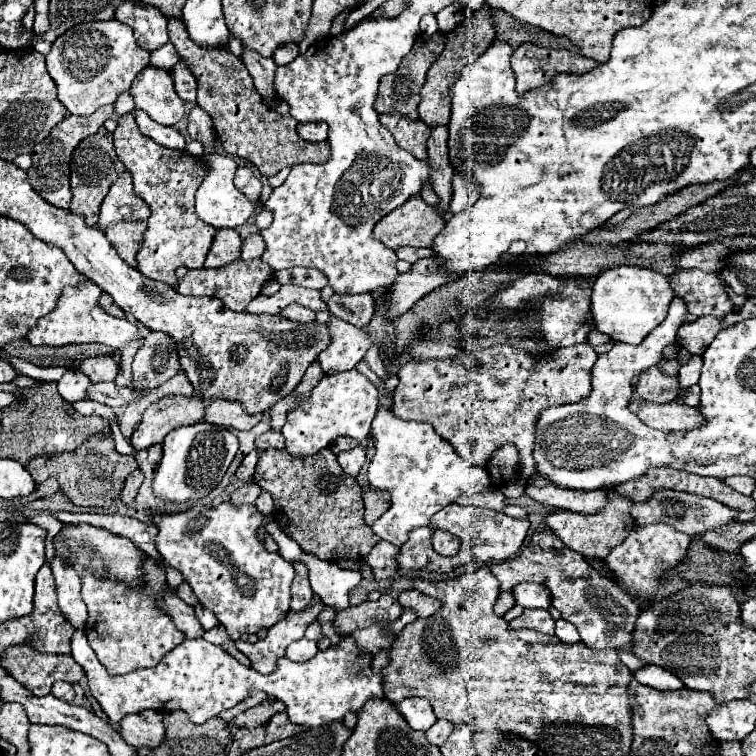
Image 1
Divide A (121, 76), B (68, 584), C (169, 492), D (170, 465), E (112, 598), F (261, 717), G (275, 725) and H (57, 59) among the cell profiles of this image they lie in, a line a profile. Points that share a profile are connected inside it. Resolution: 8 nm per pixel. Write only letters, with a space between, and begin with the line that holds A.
A H
B
C D
E
F
G

